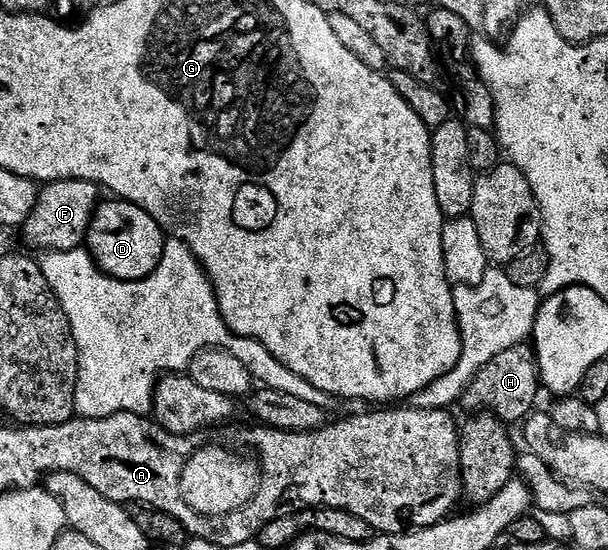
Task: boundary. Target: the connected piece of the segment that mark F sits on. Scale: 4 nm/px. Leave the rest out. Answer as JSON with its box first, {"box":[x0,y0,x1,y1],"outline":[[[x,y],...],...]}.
{"box":[22,179,101,254],"outline":[[[70,179],[45,184],[40,190],[34,211],[22,227],[25,239],[36,249],[52,249],[53,254],[81,248],[88,236],[88,228],[92,226],[92,214],[101,200],[100,193],[101,186],[92,181]]]}

